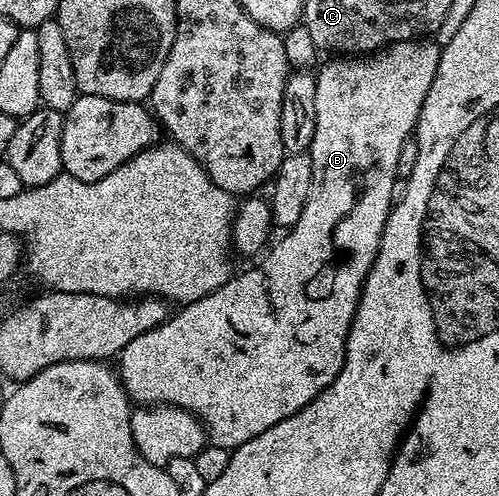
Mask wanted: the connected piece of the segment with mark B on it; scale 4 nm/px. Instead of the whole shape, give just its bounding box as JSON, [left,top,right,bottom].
[119,37,441,453]

